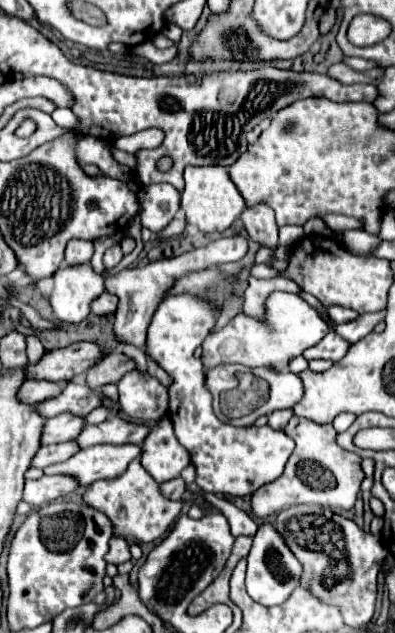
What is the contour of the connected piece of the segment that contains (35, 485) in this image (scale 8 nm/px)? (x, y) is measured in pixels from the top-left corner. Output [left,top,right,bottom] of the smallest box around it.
[23,474,79,506]

